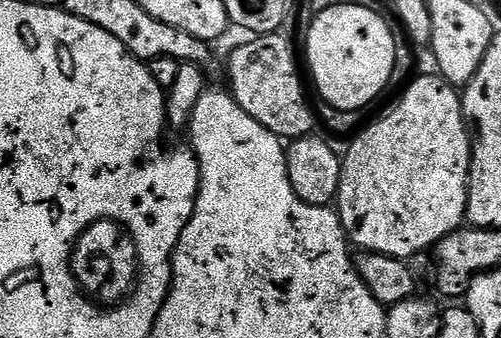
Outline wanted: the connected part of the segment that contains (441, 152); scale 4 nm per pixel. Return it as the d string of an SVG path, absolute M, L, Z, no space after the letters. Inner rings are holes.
M417 74L403 88L400 104L377 123L368 128L365 126L351 140L353 143L348 152L343 152L334 207L340 216L340 224L344 226L344 234L360 251L373 251L408 261L411 255L427 247L428 250L435 248L440 240L457 231L465 222L468 170L472 164L470 127L464 117L461 92L439 74L431 74Z

